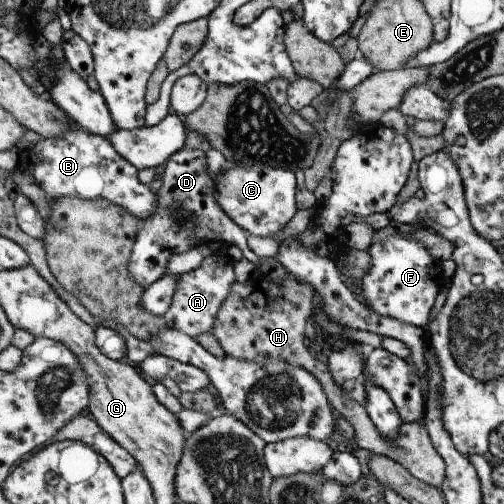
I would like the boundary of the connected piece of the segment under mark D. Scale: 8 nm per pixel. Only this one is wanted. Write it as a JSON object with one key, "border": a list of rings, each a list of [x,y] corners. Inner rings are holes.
{"border":[[[181,149],[170,156],[161,172],[162,186],[158,192],[160,206],[156,214],[152,214],[148,220],[142,222],[128,262],[128,272],[132,276],[130,280],[136,280],[145,289],[163,276],[162,272],[166,272],[168,256],[176,252],[186,252],[190,248],[212,242],[238,246],[241,251],[247,246],[246,230],[228,218],[214,198],[214,184],[208,176],[206,154],[202,150]],[[178,206],[184,206],[184,210],[190,214],[186,226],[182,228],[174,222],[176,218],[172,218],[176,216]]]}

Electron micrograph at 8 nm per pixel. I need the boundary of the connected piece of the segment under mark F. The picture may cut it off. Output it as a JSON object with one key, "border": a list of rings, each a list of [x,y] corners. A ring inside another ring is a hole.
{"border":[[[399,234],[384,242],[372,242],[368,253],[371,266],[361,280],[363,294],[358,297],[362,304],[380,316],[396,318],[404,324],[424,329],[438,293],[448,282],[443,274],[442,262],[434,258],[422,242]]]}

